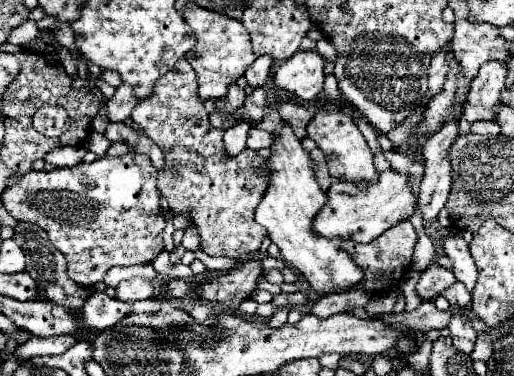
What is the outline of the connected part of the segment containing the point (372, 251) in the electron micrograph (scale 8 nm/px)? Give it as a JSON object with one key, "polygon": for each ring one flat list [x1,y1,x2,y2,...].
{"polygon":[[401,221,395,227,387,229,383,235,373,239,371,243,353,243,353,241,343,241,341,249,349,253,349,257,357,263,357,267,363,269,363,280,353,289,362,288,371,293,388,291,398,288,403,275,411,267,411,257,413,257,413,247,417,243,417,233,411,221]]}

